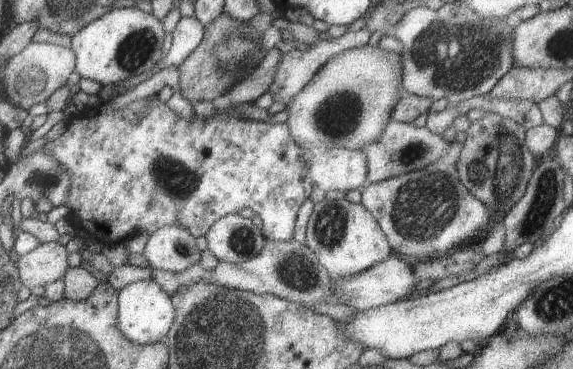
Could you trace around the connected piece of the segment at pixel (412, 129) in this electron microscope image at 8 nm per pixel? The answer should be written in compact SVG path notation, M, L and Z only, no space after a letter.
M392 119L381 137L362 149L368 159L366 184L371 185L427 167L442 158L449 148L450 143L443 138L443 134L433 133L426 127L415 127L411 122L396 122Z

